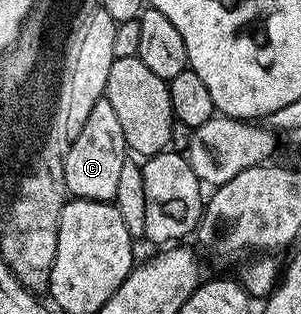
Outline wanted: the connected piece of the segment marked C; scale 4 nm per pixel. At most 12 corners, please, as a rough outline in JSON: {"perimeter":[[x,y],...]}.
{"perimeter":[[112,103],[70,142],[67,194],[113,202],[127,159]]}

